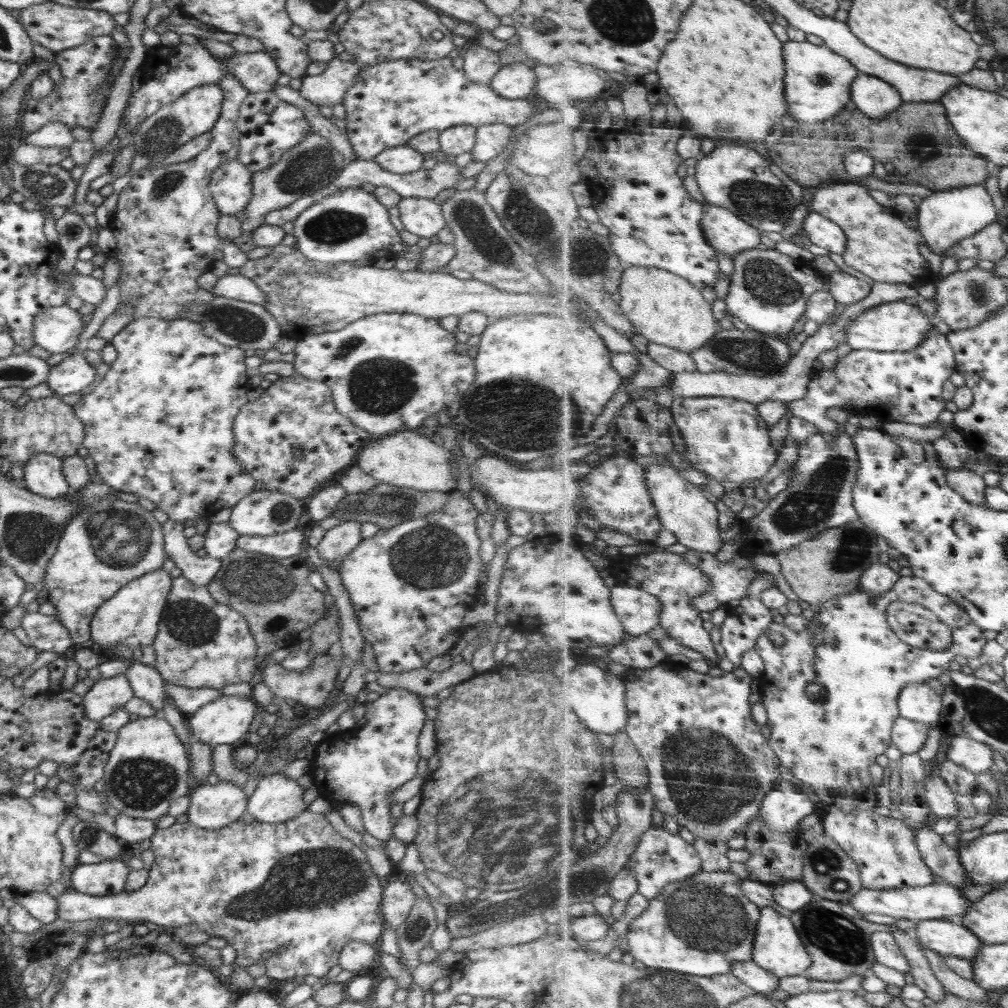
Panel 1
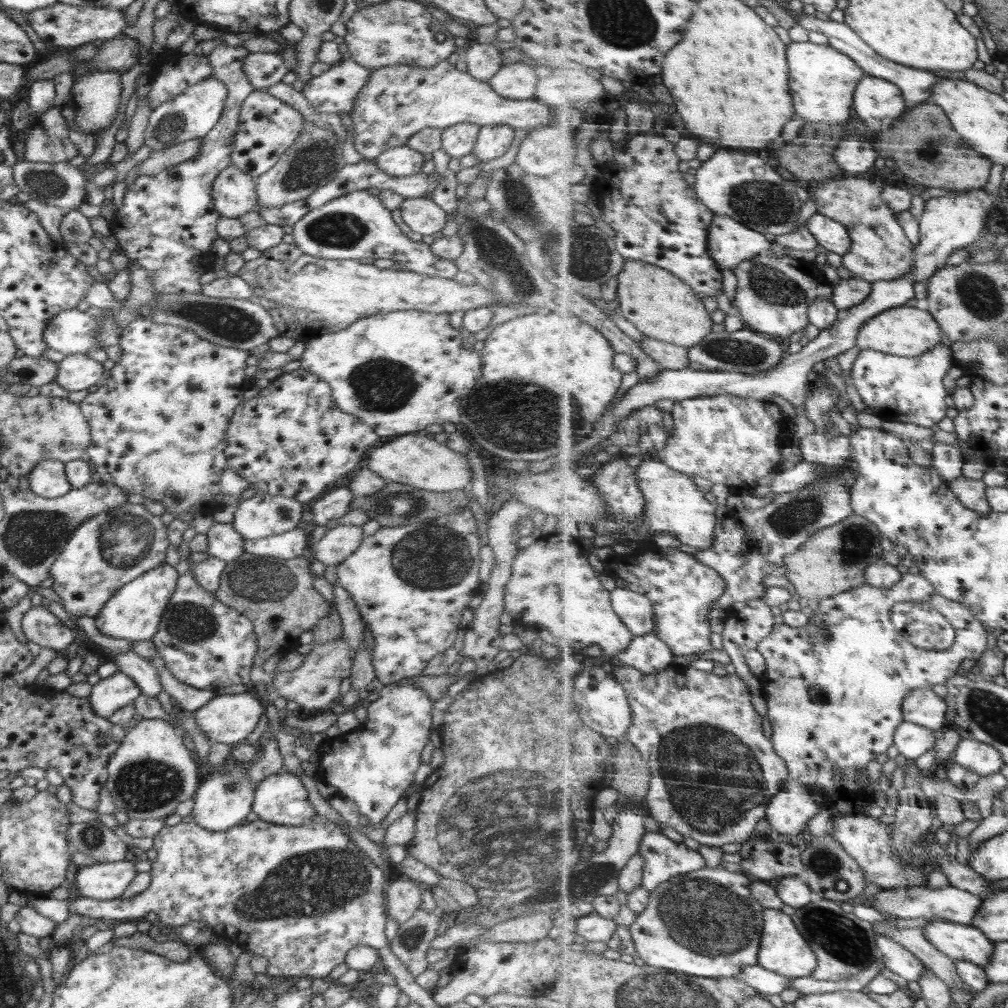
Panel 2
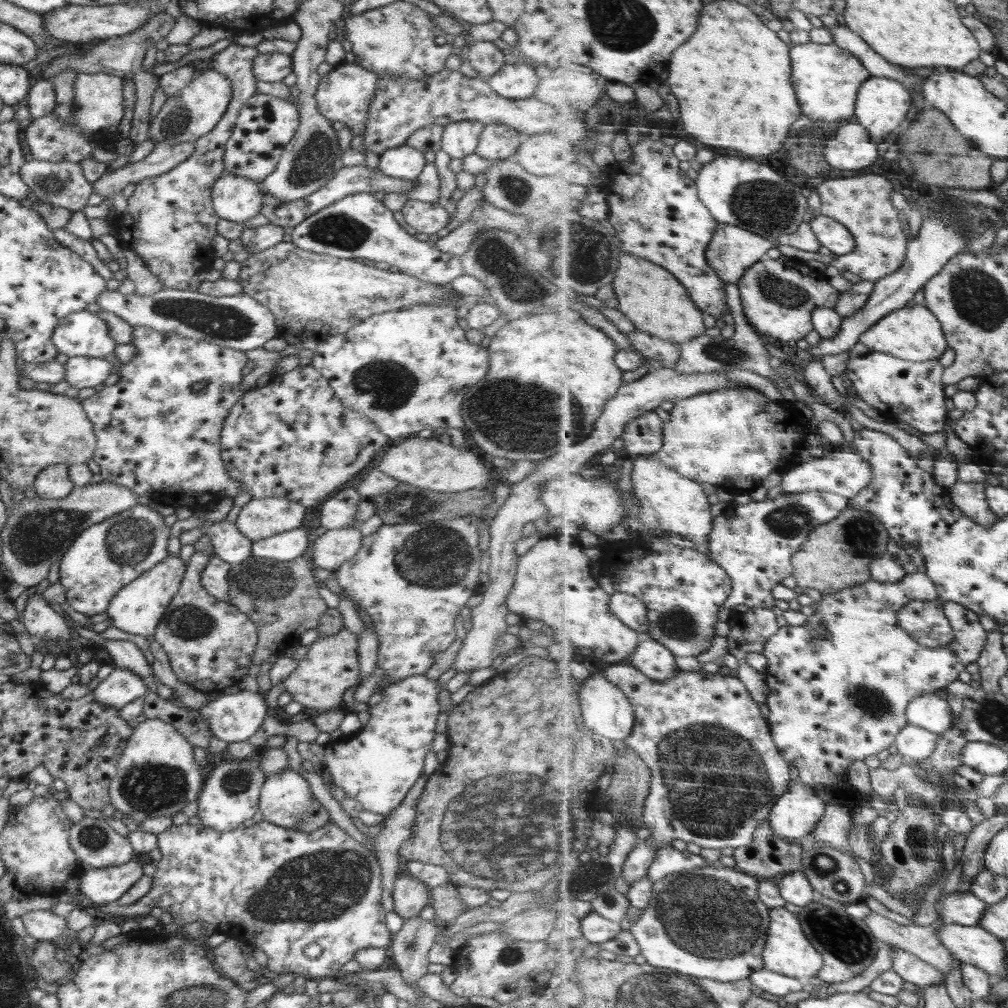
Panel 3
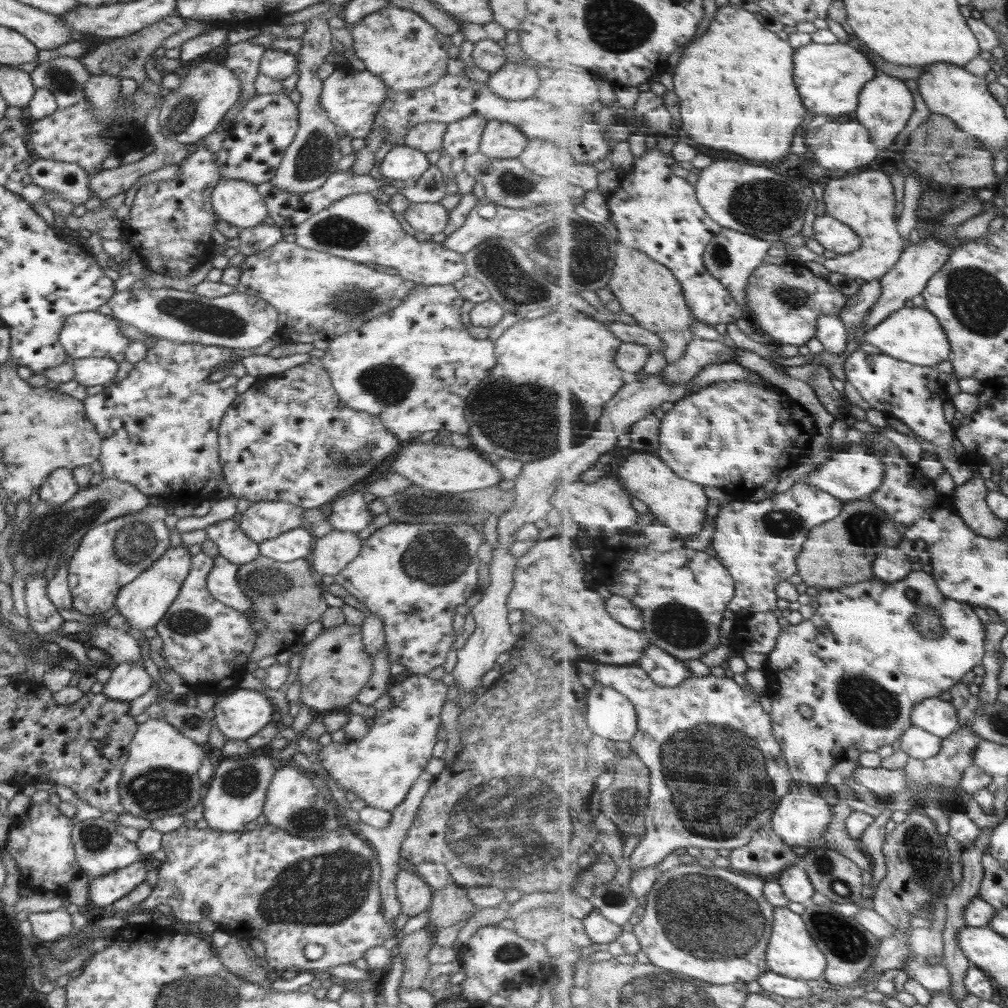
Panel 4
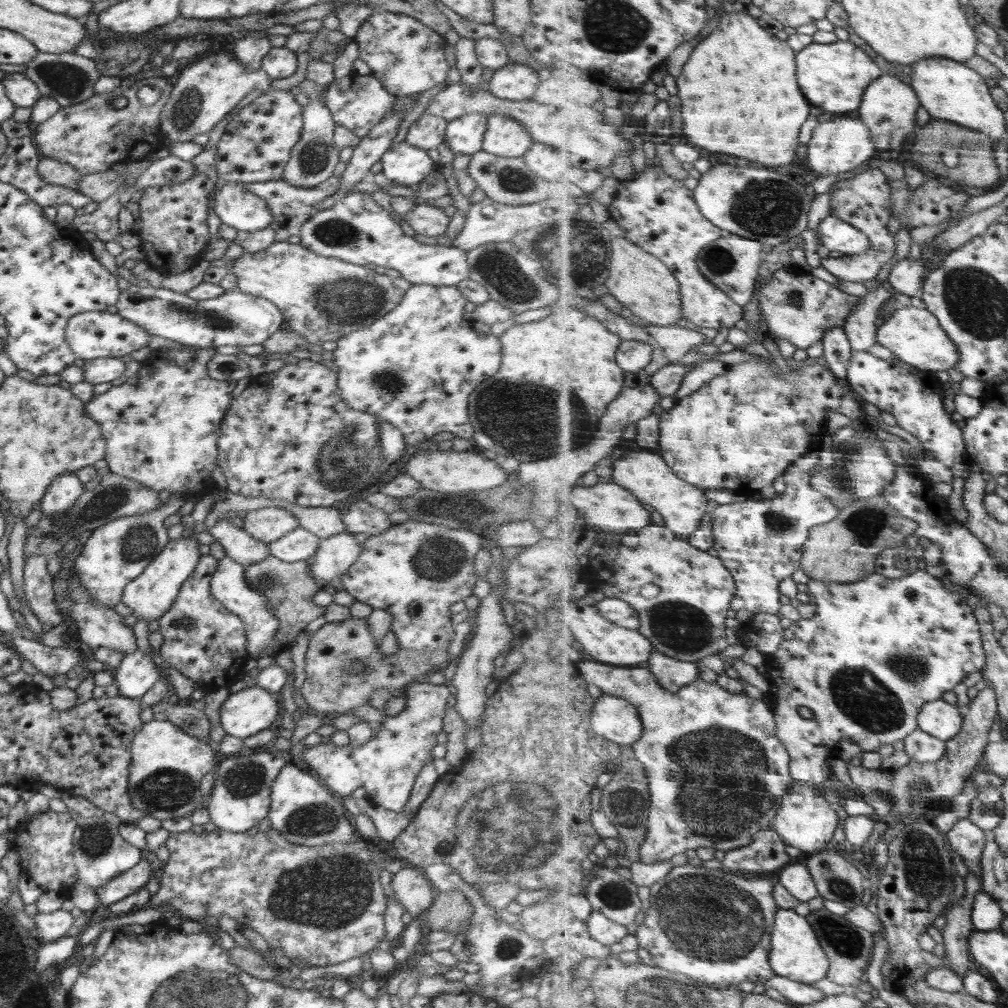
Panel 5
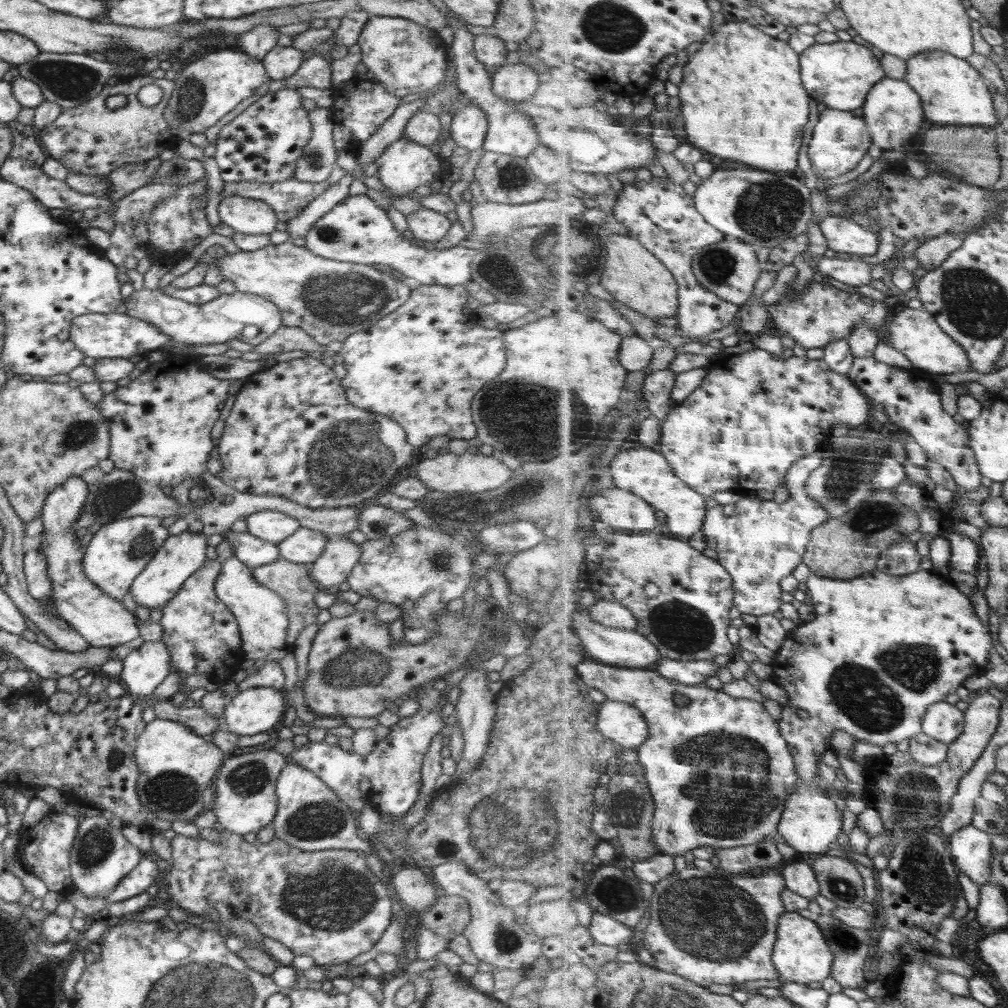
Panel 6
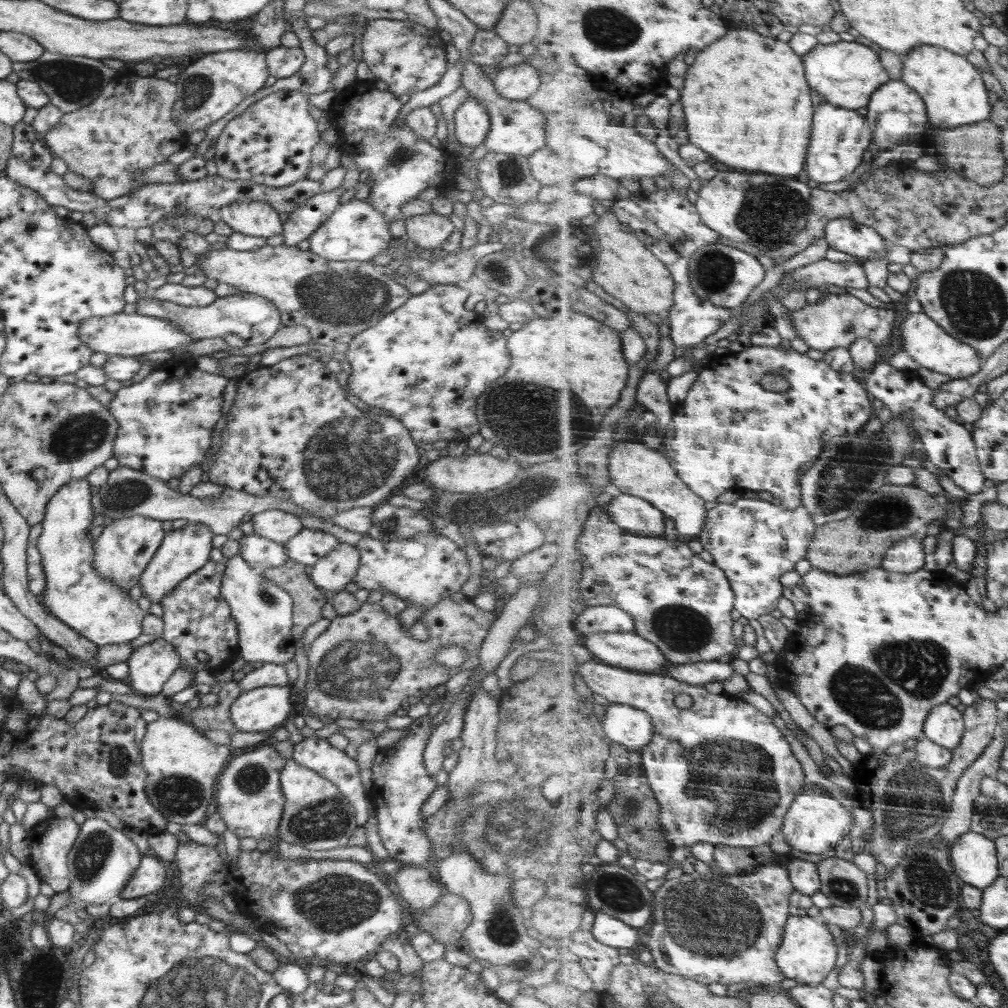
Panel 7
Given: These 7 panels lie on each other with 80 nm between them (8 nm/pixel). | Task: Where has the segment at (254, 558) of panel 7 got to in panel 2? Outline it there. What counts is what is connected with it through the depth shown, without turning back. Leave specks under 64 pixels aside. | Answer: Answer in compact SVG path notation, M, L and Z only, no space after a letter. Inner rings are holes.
M216 523L206 533L208 554L226 562L235 561L245 550L243 536L240 536L233 523Z

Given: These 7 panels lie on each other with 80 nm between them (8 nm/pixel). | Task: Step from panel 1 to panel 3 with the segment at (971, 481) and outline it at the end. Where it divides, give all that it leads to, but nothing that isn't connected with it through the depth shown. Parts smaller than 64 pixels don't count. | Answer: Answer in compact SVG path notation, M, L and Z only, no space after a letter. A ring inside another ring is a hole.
M960 482L949 491L957 505L978 524L992 526L1000 518L991 507L985 482Z

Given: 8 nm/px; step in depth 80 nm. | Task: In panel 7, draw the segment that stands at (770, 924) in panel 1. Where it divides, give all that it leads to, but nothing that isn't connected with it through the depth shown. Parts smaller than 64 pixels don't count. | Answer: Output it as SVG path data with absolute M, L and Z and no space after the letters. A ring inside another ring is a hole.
M793 914L786 925L786 936L781 951L778 952L778 964L787 978L800 984L818 985L828 978L828 974L838 966L838 944L832 927L816 918Z

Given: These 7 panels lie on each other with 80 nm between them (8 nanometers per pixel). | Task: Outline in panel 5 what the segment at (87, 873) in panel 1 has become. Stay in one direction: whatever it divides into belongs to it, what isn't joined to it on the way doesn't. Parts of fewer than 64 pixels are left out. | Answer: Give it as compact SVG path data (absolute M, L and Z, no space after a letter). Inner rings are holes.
M145 856L134 868L114 876L114 880L110 880L110 884L104 884L102 888L98 889L99 902L111 905L117 900L125 899L133 892L144 888L152 878L152 864L150 864L149 856Z

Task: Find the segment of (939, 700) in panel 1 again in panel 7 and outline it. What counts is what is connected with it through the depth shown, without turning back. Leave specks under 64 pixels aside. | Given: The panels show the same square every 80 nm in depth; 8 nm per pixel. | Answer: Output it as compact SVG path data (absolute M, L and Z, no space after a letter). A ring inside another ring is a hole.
M946 703L931 712L924 736L948 748L957 749L961 746L966 731L965 712Z

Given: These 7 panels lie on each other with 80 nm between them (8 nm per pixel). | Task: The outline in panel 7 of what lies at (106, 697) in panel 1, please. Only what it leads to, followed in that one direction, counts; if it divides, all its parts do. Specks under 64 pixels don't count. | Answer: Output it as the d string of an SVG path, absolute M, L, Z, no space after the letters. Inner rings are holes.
M163 638L135 648L127 658L129 677L125 682L140 695L157 695L163 684L179 667L176 649Z

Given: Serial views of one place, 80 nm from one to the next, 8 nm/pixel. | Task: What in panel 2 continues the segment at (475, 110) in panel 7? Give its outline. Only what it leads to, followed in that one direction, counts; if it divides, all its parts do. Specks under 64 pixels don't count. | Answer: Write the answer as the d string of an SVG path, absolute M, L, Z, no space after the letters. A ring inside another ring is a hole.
M459 123L444 129L441 134L441 149L458 159L472 153L480 128L476 124Z

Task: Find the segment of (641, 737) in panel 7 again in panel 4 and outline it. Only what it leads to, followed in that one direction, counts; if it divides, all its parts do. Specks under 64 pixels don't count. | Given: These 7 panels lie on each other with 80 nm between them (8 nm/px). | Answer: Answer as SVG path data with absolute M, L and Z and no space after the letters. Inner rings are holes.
M595 681L589 685L589 727L606 738L632 742L639 731L637 706L618 689Z

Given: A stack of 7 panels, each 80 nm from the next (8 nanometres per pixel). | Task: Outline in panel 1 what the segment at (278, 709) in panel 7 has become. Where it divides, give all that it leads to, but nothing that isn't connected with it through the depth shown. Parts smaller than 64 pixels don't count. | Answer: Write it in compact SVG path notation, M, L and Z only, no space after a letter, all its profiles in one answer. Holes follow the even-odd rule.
M222 695L220 698L209 702L199 708L196 712L189 714L186 722L192 733L192 739L199 740L211 746L218 744L238 745L248 732L248 726L252 722L254 715L260 711L261 707L252 697L238 697Z

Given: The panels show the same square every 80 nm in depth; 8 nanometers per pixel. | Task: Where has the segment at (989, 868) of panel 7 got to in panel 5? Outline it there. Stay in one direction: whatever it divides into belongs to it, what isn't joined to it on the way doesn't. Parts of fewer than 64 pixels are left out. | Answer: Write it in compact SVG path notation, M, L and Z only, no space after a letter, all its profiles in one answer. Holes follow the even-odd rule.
M966 818L956 824L947 836L953 851L964 858L962 860L966 862L969 872L984 878L983 857L988 845L988 832L976 826L972 819Z

